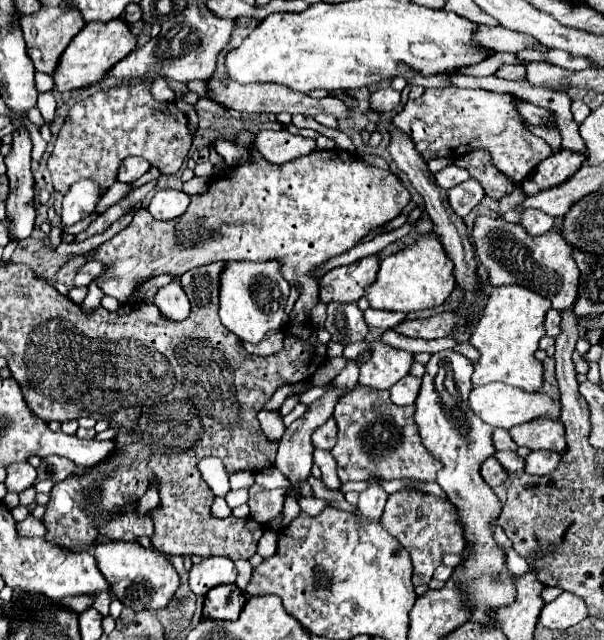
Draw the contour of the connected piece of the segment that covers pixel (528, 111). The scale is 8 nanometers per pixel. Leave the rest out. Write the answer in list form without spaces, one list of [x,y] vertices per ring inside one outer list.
[[[514,96],[514,104],[516,104],[518,114],[520,114],[524,120],[536,124],[536,126],[540,126],[540,124],[544,122],[544,118],[548,118],[548,112],[546,112],[544,108],[534,106],[534,104],[530,104],[530,102],[522,100],[522,98],[516,98],[516,96]]]

